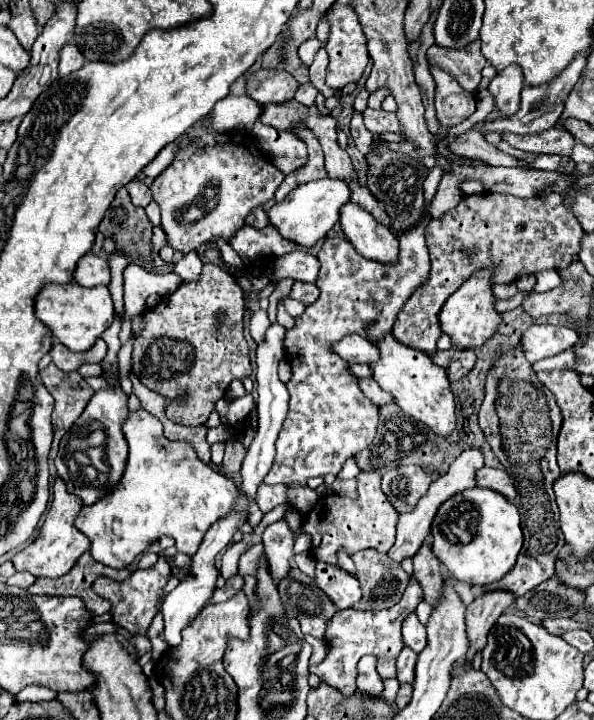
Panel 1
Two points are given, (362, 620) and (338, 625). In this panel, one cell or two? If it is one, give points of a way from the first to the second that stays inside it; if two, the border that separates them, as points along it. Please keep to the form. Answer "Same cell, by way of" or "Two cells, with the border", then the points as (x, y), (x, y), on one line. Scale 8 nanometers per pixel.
Same cell, by way of (349, 628)

